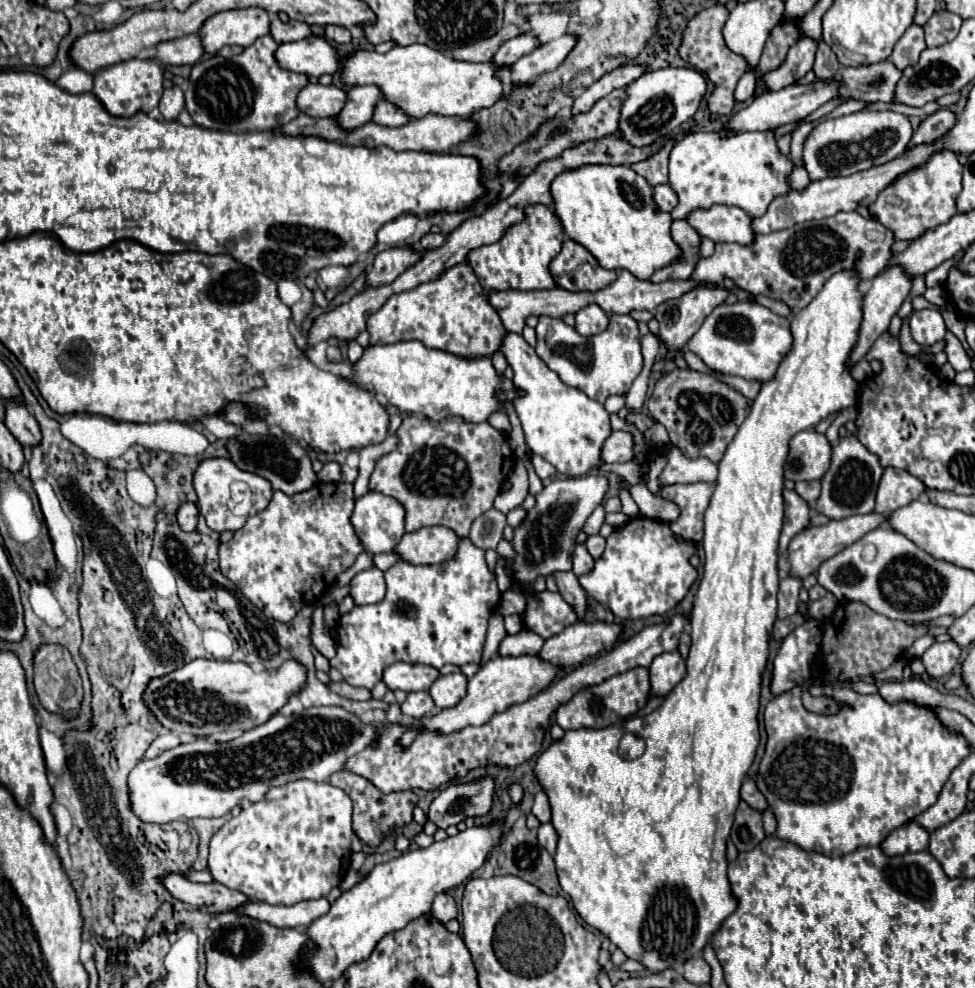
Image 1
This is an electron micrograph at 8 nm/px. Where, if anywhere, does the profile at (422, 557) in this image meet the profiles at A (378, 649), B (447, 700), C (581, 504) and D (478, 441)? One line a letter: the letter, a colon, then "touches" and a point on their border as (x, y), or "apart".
A: touches (432, 563)
B: apart
C: apart
D: touches (437, 525)

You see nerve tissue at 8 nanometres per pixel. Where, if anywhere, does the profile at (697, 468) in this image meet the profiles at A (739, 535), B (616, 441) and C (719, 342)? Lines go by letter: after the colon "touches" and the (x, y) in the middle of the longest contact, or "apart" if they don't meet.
A: touches (717, 473)
B: apart
C: apart

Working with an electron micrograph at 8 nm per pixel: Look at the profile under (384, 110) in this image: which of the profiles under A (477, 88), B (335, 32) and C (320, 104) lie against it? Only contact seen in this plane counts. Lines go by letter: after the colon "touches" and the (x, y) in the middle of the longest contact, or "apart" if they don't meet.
A: touches (396, 106)
B: apart
C: apart

